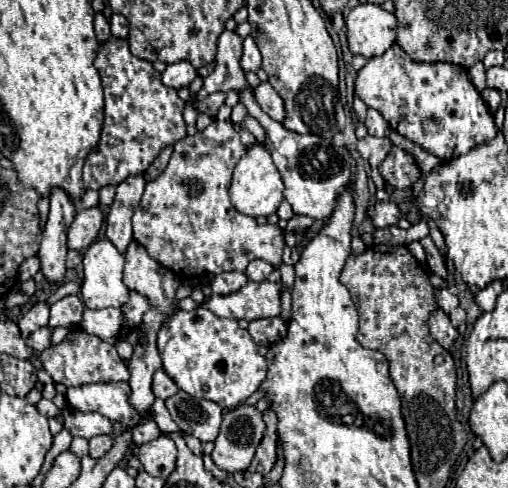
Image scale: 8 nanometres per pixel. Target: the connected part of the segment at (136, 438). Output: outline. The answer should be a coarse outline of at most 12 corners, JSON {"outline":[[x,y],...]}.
{"outline":[[152,417],[142,421],[132,429],[134,445],[160,437]]}

